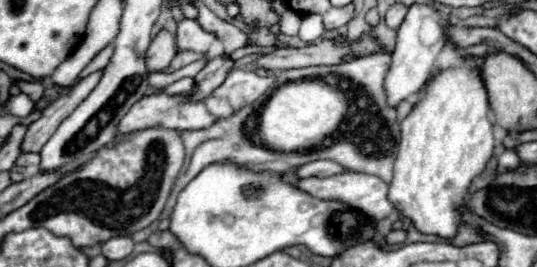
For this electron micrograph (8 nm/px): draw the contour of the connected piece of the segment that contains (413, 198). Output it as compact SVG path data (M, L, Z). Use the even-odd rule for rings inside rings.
M468 56L460 66L444 68L436 76L428 78L422 98L414 104L412 112L400 124L402 140L398 146L388 198L398 204L398 210L408 216L424 234L438 234L442 238L452 238L456 234L456 226L460 224L458 206L466 202L464 196L472 178L478 176L492 158L494 136L492 122L488 118L488 92L482 82L482 62L482 56Z

